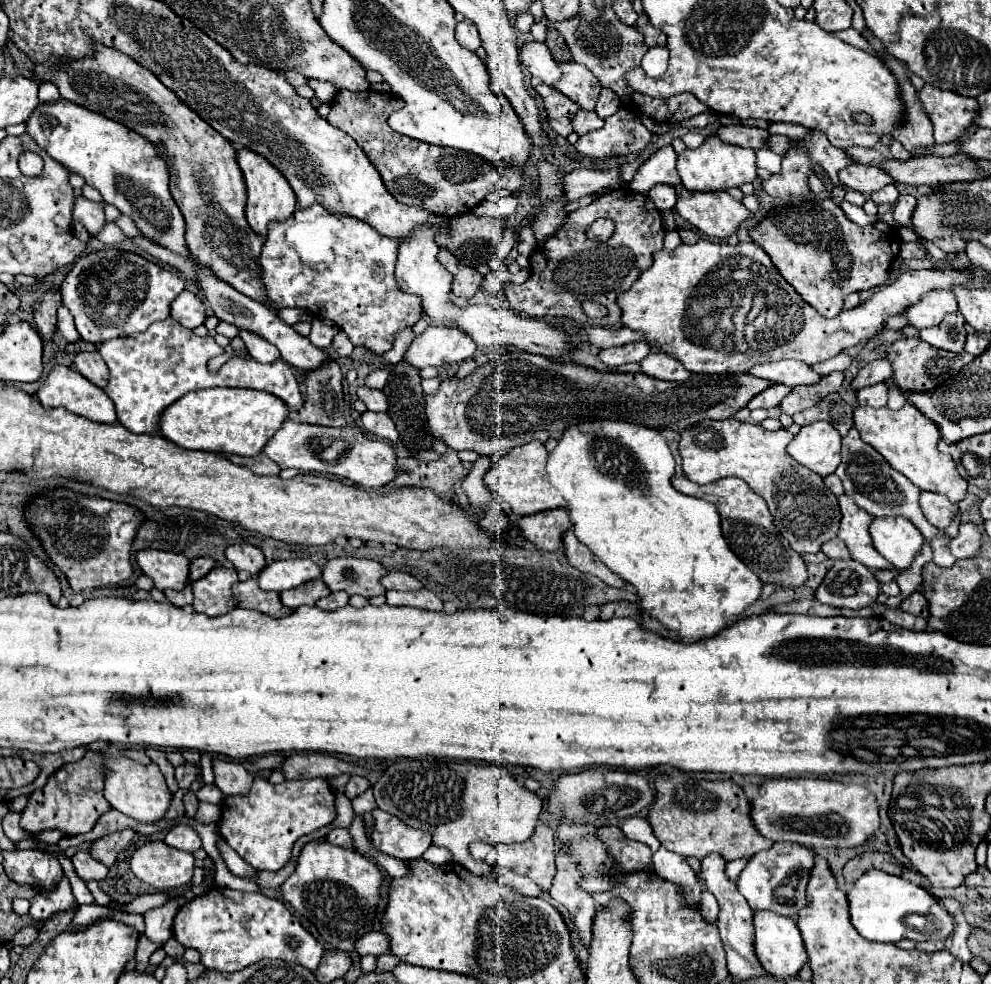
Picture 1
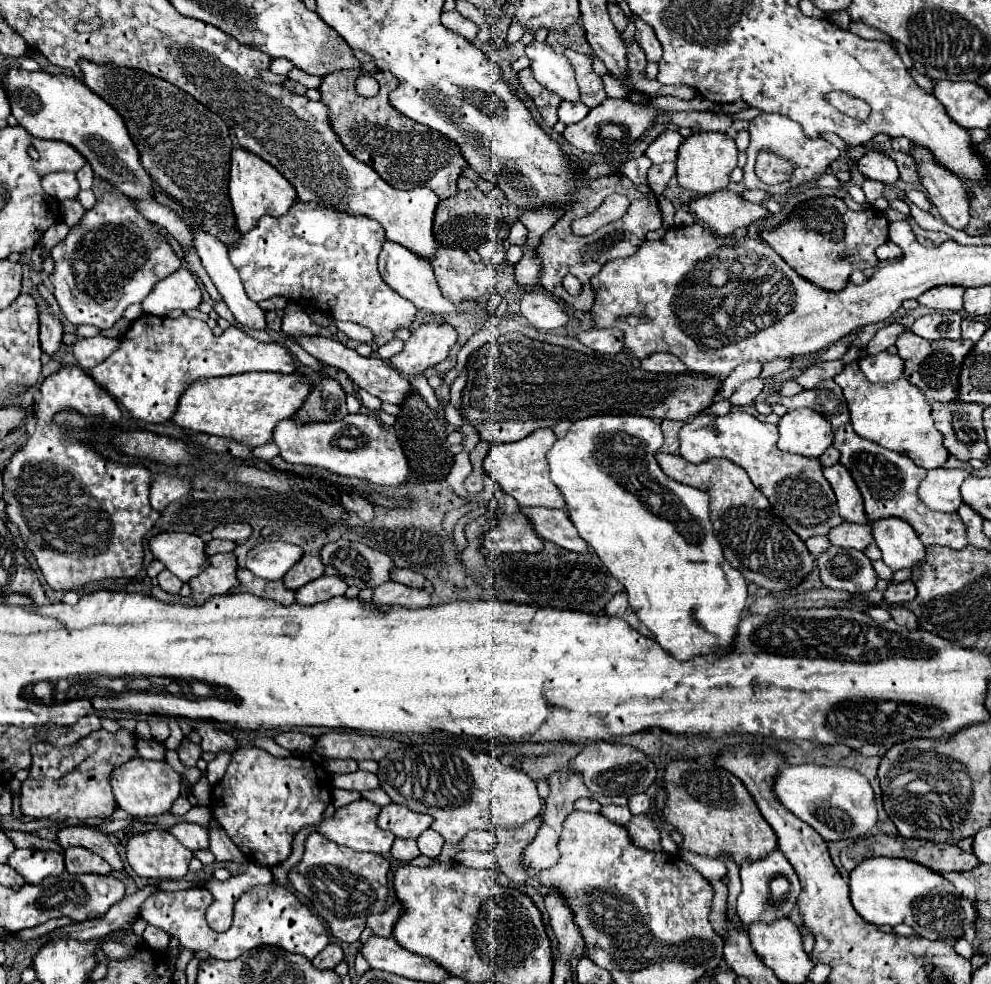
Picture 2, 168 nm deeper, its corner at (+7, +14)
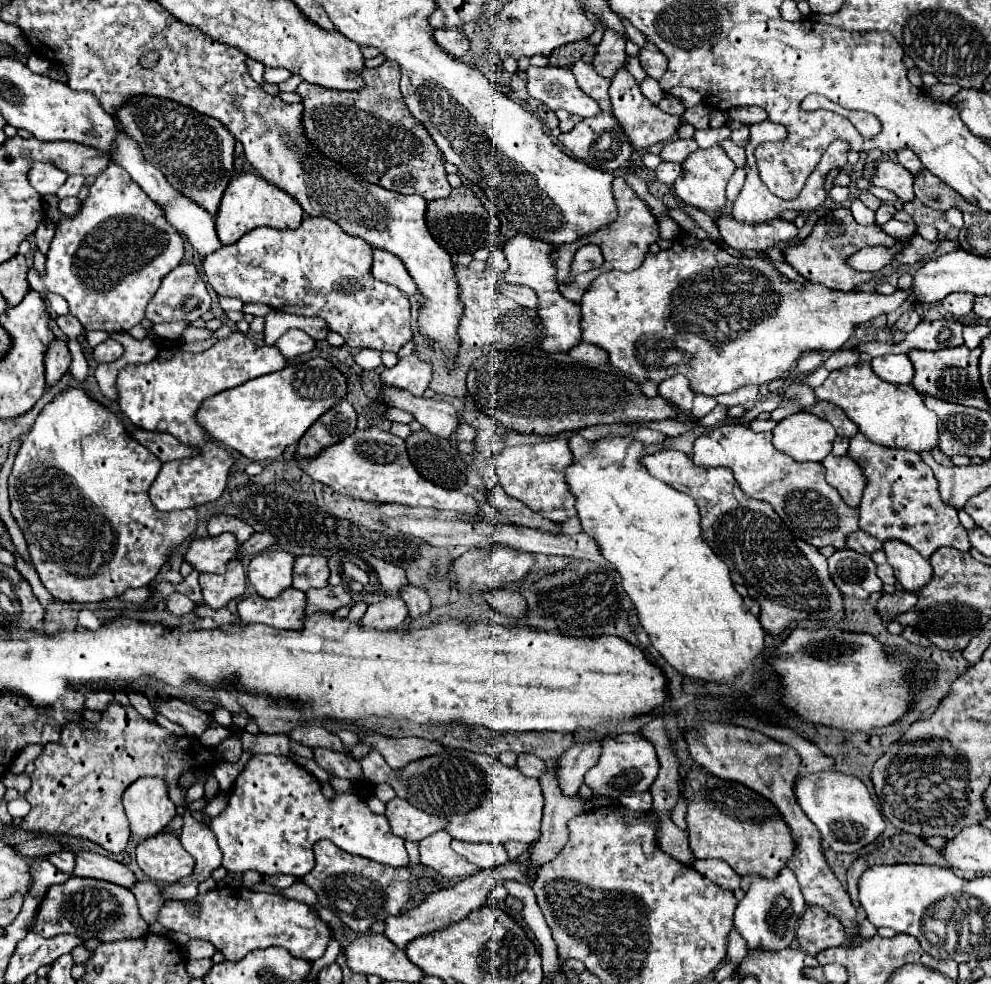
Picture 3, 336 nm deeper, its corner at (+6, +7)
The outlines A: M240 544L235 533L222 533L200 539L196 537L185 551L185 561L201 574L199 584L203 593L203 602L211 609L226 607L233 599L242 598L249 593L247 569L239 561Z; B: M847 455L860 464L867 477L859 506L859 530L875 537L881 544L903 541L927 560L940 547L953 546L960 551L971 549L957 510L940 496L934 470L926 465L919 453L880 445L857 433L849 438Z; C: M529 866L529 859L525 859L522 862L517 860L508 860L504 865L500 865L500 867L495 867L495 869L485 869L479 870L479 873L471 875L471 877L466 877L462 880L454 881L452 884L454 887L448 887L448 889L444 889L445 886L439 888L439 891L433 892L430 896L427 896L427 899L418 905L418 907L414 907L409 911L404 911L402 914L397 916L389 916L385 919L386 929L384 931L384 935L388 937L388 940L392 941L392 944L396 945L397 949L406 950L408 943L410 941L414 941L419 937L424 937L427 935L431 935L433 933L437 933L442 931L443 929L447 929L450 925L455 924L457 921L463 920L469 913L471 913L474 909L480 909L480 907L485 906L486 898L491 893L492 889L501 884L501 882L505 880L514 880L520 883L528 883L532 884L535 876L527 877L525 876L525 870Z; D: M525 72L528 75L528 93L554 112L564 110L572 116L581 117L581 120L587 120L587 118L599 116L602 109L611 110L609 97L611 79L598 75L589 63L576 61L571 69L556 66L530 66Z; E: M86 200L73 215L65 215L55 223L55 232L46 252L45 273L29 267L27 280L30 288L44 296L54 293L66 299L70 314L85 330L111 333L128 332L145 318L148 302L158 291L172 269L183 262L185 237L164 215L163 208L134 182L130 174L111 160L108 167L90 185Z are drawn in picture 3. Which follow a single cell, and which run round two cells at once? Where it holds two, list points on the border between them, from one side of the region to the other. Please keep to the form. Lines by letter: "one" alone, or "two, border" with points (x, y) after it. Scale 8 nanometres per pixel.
A: two, border (238, 560), (232, 559), (222, 573), (203, 572), (201, 574)
B: one
C: one
D: two, border (571, 69), (576, 83), (602, 108)
E: one

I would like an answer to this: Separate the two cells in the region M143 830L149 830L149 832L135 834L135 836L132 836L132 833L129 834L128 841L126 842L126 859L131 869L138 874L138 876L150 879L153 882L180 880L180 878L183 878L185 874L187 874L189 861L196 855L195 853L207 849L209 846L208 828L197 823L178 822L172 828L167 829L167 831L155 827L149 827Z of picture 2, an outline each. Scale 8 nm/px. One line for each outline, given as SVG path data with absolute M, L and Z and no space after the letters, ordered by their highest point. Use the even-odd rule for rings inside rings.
M178 822L166 832L195 853L207 849L209 846L208 828L197 823Z
M155 827L143 830L149 830L149 832L135 834L135 836L132 836L131 833L126 842L126 859L131 869L138 876L150 879L153 882L183 878L189 870L189 861L196 855L195 852L187 849L186 846L183 846L179 840L176 840L165 830Z

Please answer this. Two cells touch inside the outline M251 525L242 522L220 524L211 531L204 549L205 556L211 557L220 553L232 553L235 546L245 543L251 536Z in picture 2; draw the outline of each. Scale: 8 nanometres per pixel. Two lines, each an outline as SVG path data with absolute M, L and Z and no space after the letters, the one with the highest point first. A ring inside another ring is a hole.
M242 522L220 524L211 531L212 539L230 540L236 545L245 543L251 536L251 525Z
M207 538L204 553L207 557L220 553L232 553L236 548L235 546L236 542L231 542L230 540Z

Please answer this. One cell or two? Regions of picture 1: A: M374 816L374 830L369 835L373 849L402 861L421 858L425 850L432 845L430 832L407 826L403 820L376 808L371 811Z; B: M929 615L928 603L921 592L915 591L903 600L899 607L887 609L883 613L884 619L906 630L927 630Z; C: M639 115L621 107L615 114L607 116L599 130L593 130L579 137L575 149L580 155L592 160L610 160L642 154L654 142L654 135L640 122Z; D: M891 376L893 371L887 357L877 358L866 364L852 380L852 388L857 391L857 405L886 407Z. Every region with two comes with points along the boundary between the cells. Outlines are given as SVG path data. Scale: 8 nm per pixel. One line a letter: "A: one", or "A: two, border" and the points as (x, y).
A: one
B: two, border (899, 606), (904, 611), (926, 619)
C: one
D: two, border (888, 382), (871, 383), (856, 390)

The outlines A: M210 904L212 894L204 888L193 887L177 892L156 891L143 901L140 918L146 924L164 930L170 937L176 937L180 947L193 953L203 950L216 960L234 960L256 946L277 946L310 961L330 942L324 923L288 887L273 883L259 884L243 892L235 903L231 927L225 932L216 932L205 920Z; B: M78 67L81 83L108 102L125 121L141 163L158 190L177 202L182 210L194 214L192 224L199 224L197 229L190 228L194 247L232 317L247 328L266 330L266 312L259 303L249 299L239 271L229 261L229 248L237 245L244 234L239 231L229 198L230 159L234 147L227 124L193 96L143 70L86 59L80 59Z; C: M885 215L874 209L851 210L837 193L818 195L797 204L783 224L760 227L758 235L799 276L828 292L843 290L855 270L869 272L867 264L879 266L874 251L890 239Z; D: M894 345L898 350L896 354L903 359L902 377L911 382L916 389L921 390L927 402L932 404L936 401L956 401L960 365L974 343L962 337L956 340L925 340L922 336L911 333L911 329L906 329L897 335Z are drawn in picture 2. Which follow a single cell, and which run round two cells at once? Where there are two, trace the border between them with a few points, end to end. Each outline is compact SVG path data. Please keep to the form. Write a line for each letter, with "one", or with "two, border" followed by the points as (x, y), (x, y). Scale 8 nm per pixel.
A: one
B: two, border (194, 236), (197, 232), (205, 231), (214, 235), (228, 248)
C: one
D: one

